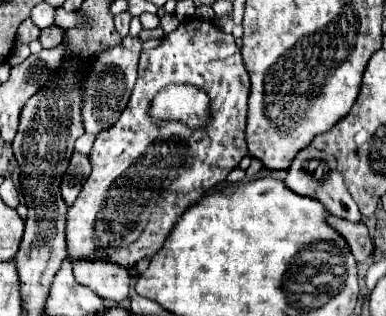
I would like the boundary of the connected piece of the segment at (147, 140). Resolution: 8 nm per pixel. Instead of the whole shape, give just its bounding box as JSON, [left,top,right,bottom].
[66,18,250,268]

